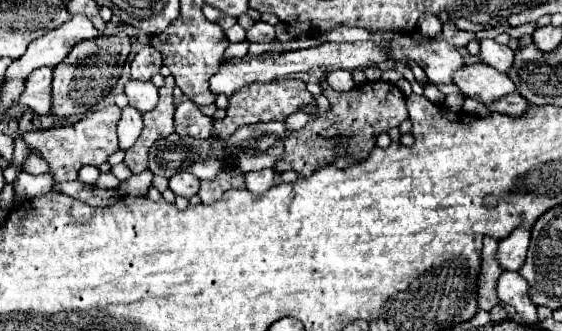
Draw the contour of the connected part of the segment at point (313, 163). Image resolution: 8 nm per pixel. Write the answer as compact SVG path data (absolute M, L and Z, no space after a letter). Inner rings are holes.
M321 78L319 84L331 108L307 122L301 130L287 134L285 152L275 164L277 172L295 170L299 176L311 176L317 168L323 168L327 164L335 164L337 168L353 166L367 158L367 154L375 148L377 136L381 132L387 132L409 118L405 108L405 96L395 84L383 80L365 82L349 92L335 92L325 78Z

